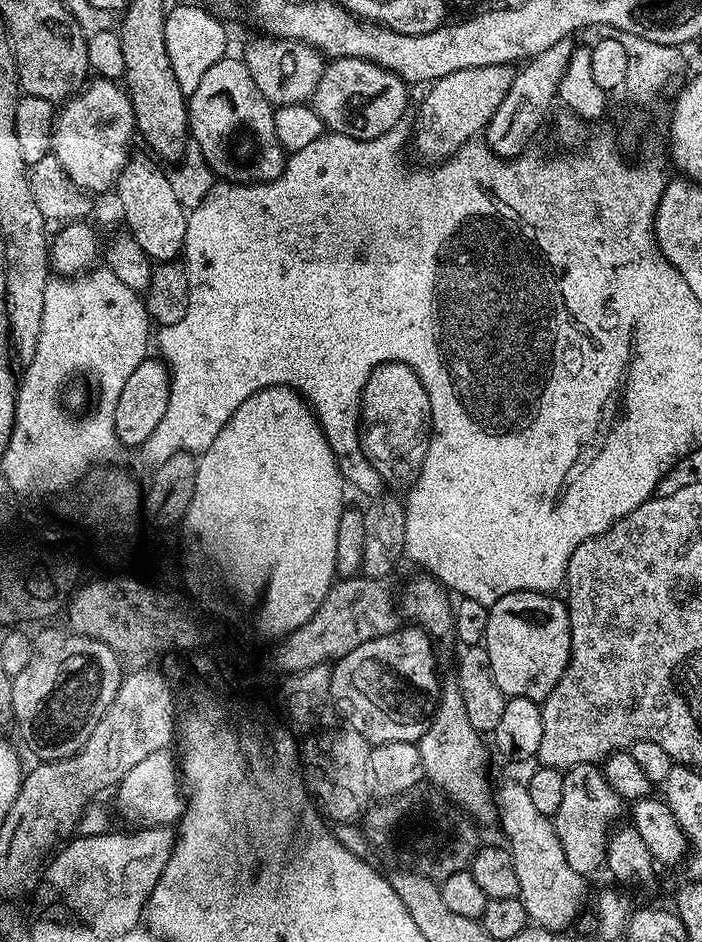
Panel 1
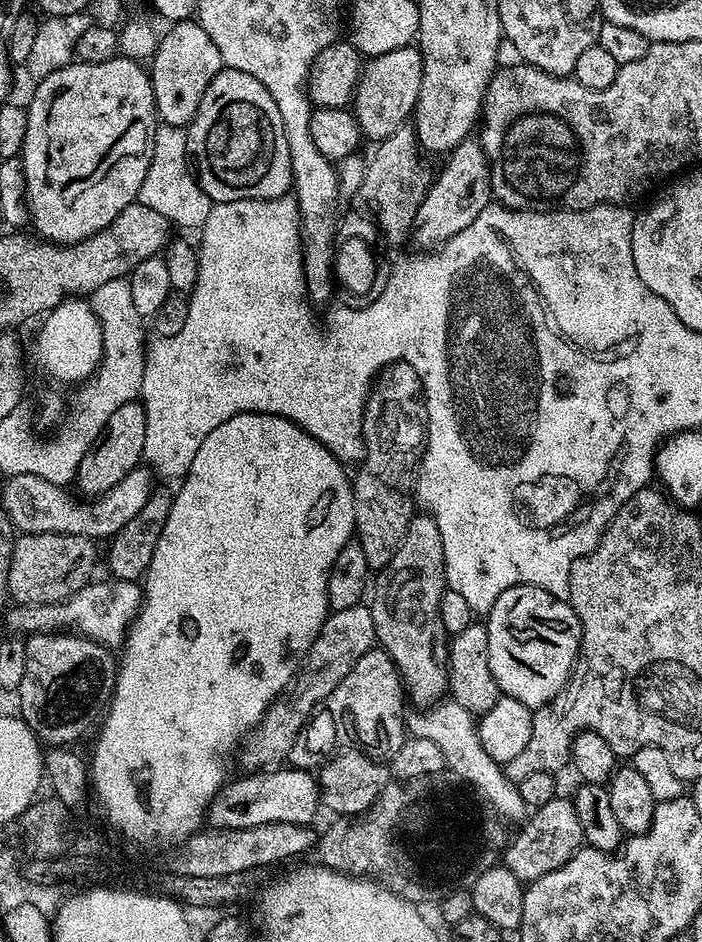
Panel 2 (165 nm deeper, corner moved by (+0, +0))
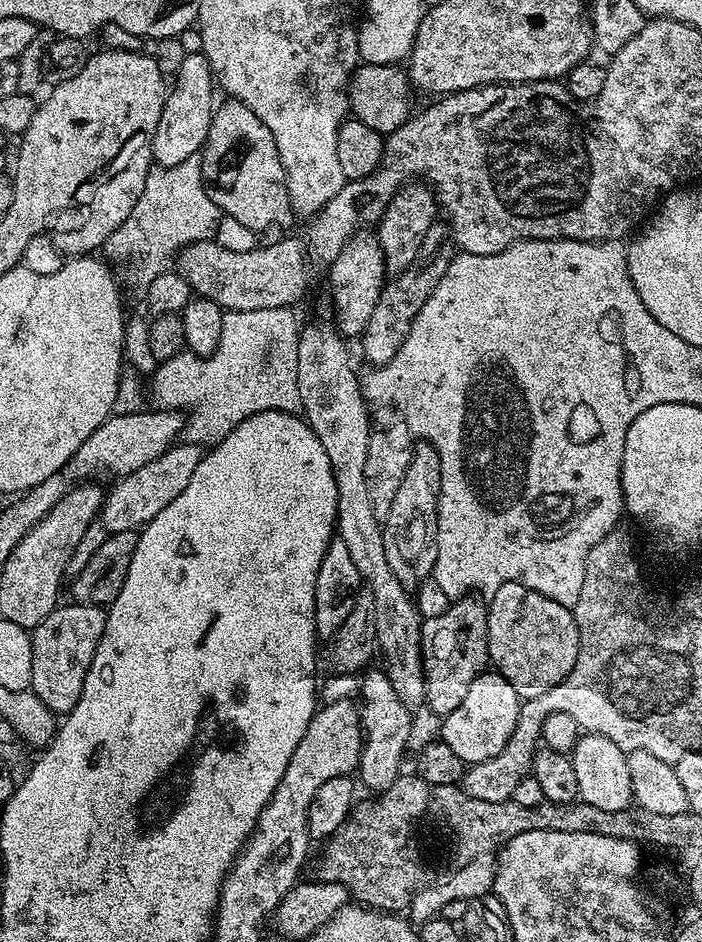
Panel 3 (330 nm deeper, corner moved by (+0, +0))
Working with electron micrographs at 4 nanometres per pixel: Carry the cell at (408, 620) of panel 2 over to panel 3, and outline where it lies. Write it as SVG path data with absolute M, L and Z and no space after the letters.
M427 442L415 446L417 448L410 452L406 474L402 474L402 482L398 485L398 494L394 494L390 510L382 517L386 562L390 562L390 570L394 570L398 582L409 590L419 588L423 580L431 577L438 558L438 502L442 486L438 450Z

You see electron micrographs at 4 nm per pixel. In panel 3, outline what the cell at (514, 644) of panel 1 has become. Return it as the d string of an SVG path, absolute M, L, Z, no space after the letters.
M517 580L491 593L488 606L488 659L524 700L546 694L574 666L580 635L576 619L558 602L530 590Z

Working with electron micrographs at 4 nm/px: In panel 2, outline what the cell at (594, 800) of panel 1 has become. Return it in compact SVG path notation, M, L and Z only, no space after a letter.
M568 798L546 802L546 806L535 809L523 821L522 827L524 829L516 837L511 837L502 853L503 867L511 870L522 882L531 882L542 878L542 874L550 874L550 870L558 870L558 866L565 864L584 844L582 822L578 822L578 814Z

